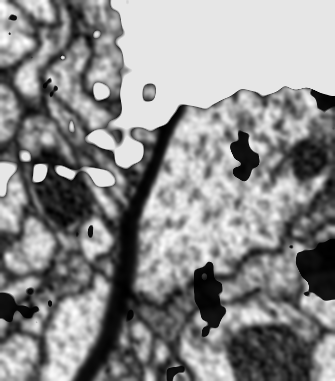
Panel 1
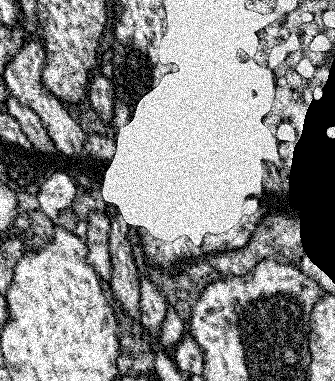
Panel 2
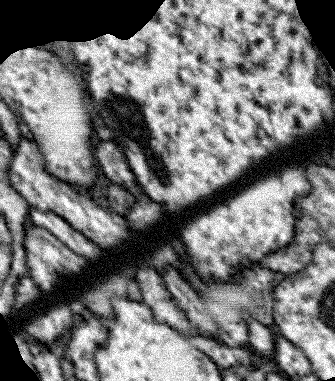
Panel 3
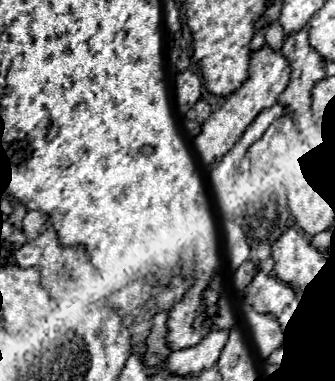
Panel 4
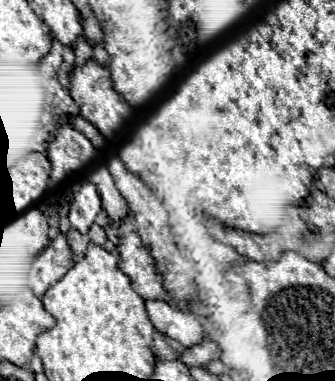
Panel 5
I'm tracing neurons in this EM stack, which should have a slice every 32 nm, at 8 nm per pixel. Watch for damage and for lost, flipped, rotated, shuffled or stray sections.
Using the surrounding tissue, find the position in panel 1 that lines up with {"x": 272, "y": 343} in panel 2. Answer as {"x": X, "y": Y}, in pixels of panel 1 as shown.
{"x": 268, "y": 372}

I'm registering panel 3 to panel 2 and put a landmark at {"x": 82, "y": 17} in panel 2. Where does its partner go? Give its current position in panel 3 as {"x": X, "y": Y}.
{"x": 53, "y": 92}

